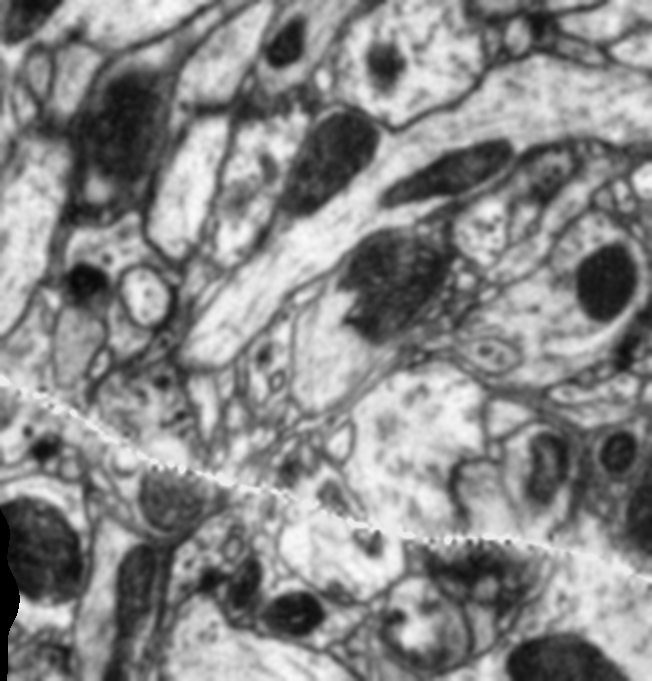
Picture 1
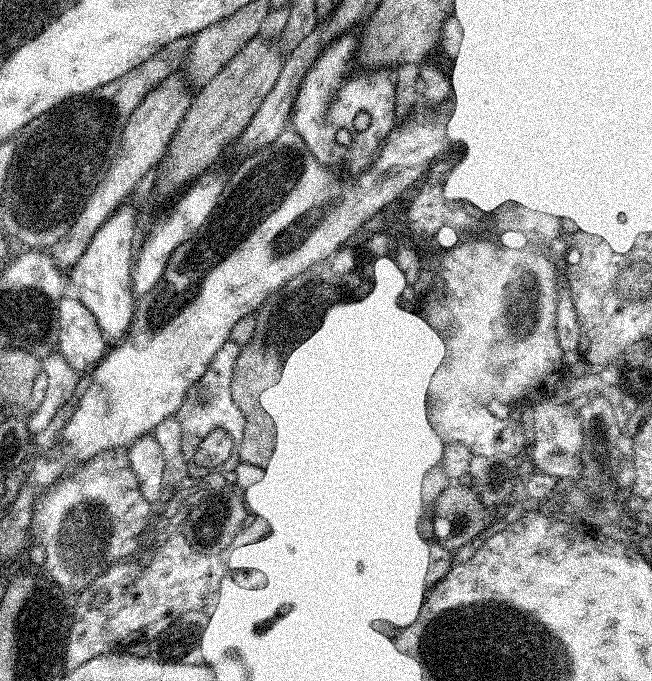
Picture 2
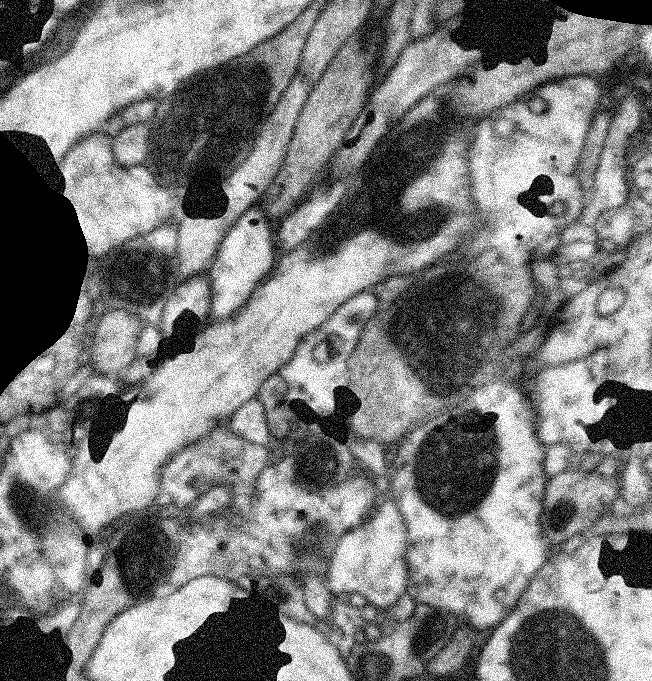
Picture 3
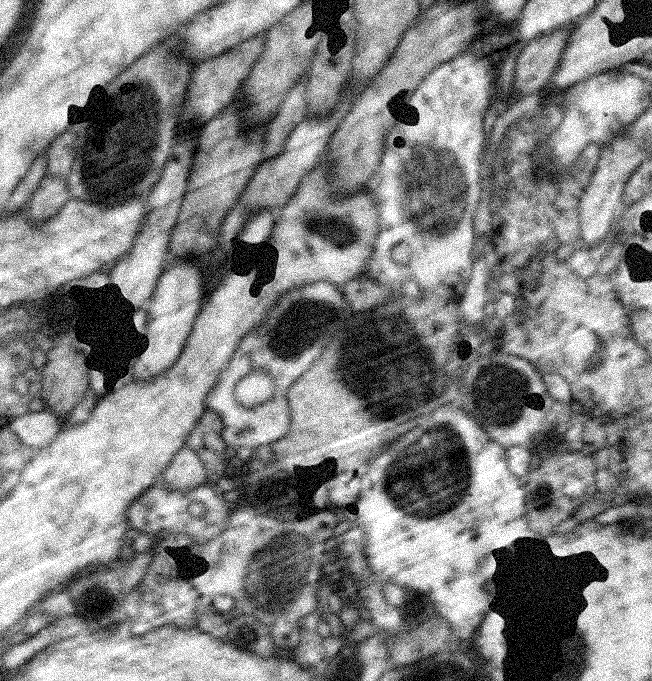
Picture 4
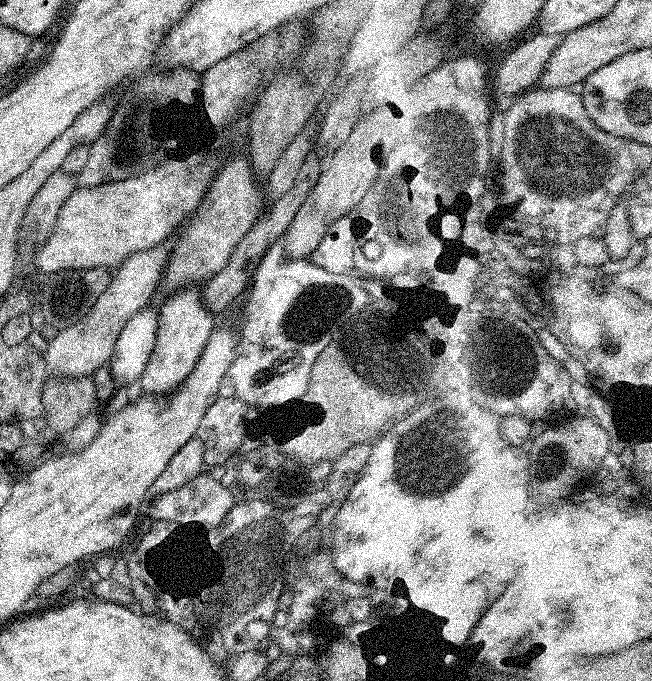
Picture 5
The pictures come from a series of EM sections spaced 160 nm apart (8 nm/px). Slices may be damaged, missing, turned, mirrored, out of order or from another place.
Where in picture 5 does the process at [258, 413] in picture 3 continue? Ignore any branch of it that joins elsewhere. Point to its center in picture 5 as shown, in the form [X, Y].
[186, 466]

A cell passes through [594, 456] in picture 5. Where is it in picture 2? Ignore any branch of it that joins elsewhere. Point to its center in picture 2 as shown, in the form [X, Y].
[462, 520]

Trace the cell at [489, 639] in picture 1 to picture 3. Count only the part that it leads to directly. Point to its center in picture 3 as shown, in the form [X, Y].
[454, 657]

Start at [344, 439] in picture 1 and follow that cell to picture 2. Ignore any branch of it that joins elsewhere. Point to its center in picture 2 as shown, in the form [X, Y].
[147, 599]

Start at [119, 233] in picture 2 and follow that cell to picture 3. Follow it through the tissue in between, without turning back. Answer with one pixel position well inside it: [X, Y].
[247, 255]

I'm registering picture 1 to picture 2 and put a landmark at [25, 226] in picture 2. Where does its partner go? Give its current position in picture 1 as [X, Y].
[84, 192]

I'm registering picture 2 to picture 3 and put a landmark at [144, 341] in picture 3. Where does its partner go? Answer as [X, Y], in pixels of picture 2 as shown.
[36, 397]

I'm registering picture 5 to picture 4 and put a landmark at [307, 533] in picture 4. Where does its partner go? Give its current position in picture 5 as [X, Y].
[289, 517]

